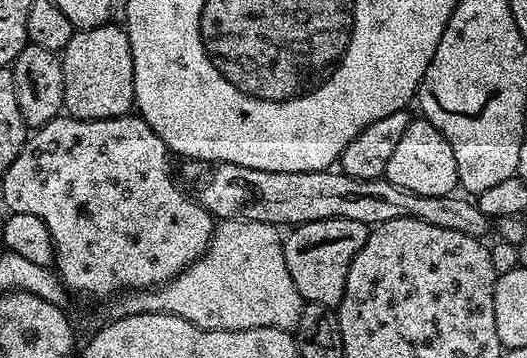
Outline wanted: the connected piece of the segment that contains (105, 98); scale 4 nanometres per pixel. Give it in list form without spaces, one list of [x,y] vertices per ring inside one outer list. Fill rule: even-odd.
[[[114,24],[99,25],[93,29],[77,29],[70,43],[62,50],[64,67],[64,108],[69,117],[83,121],[97,121],[111,117],[123,117],[134,105],[134,63],[130,51],[130,39],[121,26]]]

